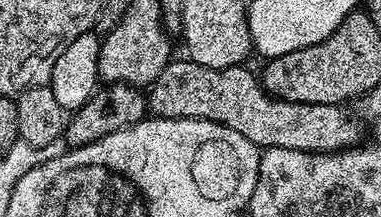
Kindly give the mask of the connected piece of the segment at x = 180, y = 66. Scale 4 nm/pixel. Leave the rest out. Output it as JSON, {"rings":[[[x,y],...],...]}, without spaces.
{"rings":[[[187,57],[173,58],[147,88],[148,111],[158,119],[201,119],[221,123],[234,129],[234,133],[242,133],[242,137],[246,137],[255,147],[261,149],[282,147],[310,153],[326,153],[347,151],[361,142],[361,120],[355,114],[347,115],[343,106],[335,103],[295,103],[277,99],[275,95],[269,95],[264,90],[263,82],[257,76],[255,79],[246,68],[247,66],[237,65],[226,69],[210,69]]]}

